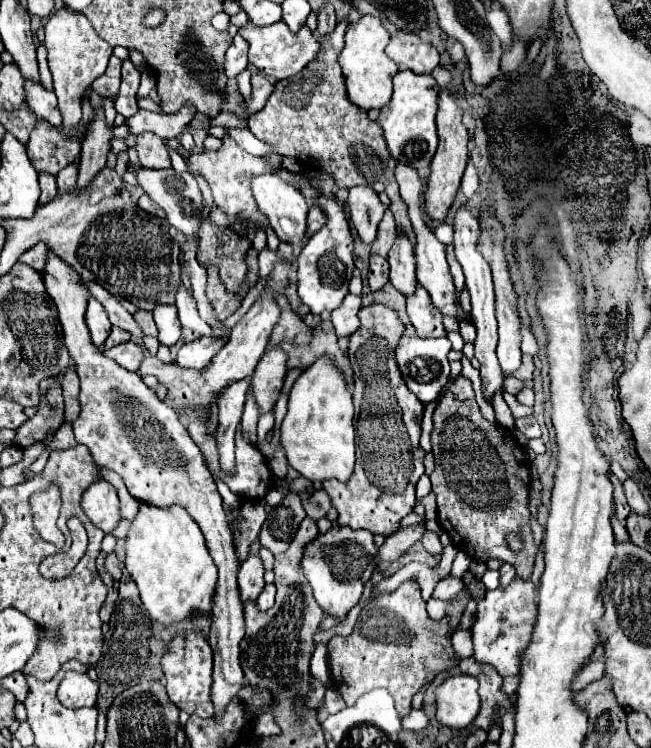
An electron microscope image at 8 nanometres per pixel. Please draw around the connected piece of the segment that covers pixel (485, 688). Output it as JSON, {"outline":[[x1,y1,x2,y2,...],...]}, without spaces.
{"outline":[[474,656,460,660,460,662,458,662,458,666,460,666,460,670,462,670,464,674,472,674,472,676,476,676,476,678,478,678,478,682,480,682,482,708,480,708,480,712,478,712,478,716,476,716,476,720,470,724,470,732,476,732,478,728,490,730,490,722,492,722,492,720,496,720,496,722,500,724,500,720,498,720,498,710,500,710,500,708,508,708,508,706,510,706,508,696,506,696,506,694,502,694,502,690,500,690,500,686,502,686,502,676,500,676,492,666,488,666,488,664,476,664]]}

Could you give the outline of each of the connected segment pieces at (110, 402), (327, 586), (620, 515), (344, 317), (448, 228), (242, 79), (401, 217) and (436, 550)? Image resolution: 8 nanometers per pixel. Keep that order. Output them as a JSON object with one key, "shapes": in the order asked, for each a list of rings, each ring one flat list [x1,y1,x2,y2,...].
{"shapes":[[[48,252,44,284,48,294,58,306,60,322,64,328,66,348,76,364,80,378,80,414,72,422,74,436,78,444,84,444,94,462,106,466,122,476,128,492,148,504,180,504,188,510,194,522,200,526,206,548,218,568,218,582,212,596,210,610,210,646,214,650,214,686,212,702,216,716,222,716,226,706,236,700,236,692,242,688,244,672,240,668,240,640,244,638,244,614,242,600,236,584,238,574,238,556,234,548,232,528,222,504,222,498,216,490,210,470,206,468,204,456,194,440,188,436,188,430,180,414,162,402,152,388,148,388,136,372,120,368,114,360,106,358,90,338,86,326,86,304,88,288,82,284,82,278,76,270,68,268,60,258]],[[352,528,328,530,324,536,318,536,306,546,302,558,302,570,314,590,314,598,318,606,324,608,326,614,342,620,360,602,364,584,370,580,376,568,374,562,376,550,378,546,374,544,372,532,352,530]],[[610,474,610,478,612,478,612,486,614,486,614,514,618,520,624,520,630,514,630,508,628,508,628,502,624,500,622,482,614,474]],[[348,294,344,298,342,306,332,312,332,324,336,328,336,334,348,336,348,334,354,334,360,328,360,320,356,316,360,308,362,308,362,304,360,304,360,298,358,296]],[[441,222,434,230,438,240,445,246,453,243,453,227,445,222]],[[247,69,242,71,236,77,236,81,237,81,237,85,238,85,239,91,240,91,240,93,242,94,242,96,244,98,249,98,250,94,251,94,250,79,251,79,251,74,250,74,250,72]],[[342,20,336,24,332,34,320,36,320,52,304,72,292,78,292,82,286,82,286,88,280,88,280,82,276,82,276,88,272,96,268,98,264,110,256,112,248,118,250,132,274,146,272,152,280,156,296,158,306,168,324,170,330,176,334,176,336,186,370,186,376,192,386,192,390,198,390,212,396,220,396,232,406,234,416,246,416,234,412,230,410,218,408,218,408,206,400,198,398,182,394,178,396,160,390,156,382,128,378,122,372,122,362,108,356,108,344,88,344,76,338,66,338,54,344,46,344,32,348,22]],[[424,532,424,536,422,536,422,544,424,544,426,552,430,552,432,556,442,554,442,544,440,544,438,534,434,534,434,532]]]}

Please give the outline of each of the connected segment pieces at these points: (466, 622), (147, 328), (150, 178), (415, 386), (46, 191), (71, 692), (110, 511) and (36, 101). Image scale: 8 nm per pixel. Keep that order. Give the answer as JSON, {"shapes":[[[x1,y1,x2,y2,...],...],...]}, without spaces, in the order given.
{"shapes":[[[470,600,464,614,462,614,462,622,460,622,460,628,464,630,470,630,472,624,474,624,474,618,476,618,476,600]],[[136,310,134,318,136,318,136,322,138,322,138,326,142,328,144,334,156,336,156,324,154,324,154,318,152,318,150,310]],[[126,162,126,170,136,174,142,190,166,212,166,218,174,228,182,230,186,236,196,236,200,228,200,216,204,212,204,198,196,178,190,172,176,172,174,168,168,168,168,170,150,170,144,166,134,168,130,162]],[[402,336,396,346,396,364,400,368,400,374,412,394,426,406,434,398,438,398,440,388,448,380,450,364,448,364,448,352,450,352,450,340,448,338,418,338,418,336]],[[40,174,40,190,42,190,42,196,40,196,40,206,52,202,56,196,58,196,58,188,56,188,56,178,54,176,48,176,48,174]],[[66,672,64,680,58,688,58,700,66,708,82,708,82,706,94,706,96,704,98,686,88,678,88,674,78,672]],[[106,480,94,482,82,494,82,510,88,516,88,520,102,532,108,534,110,530,114,530,120,522,120,508,114,486]],[[26,82,26,102,34,110,34,114,46,122,50,122,56,130,62,128,62,114,56,104,56,94,46,90,42,84]]]}

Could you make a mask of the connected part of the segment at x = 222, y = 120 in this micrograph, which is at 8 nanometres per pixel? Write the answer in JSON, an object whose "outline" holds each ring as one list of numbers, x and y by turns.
{"outline":[[218,114,214,120,212,120,212,124,216,126,246,126,246,118,242,120,242,118,238,118,238,116,234,116,234,114]]}

